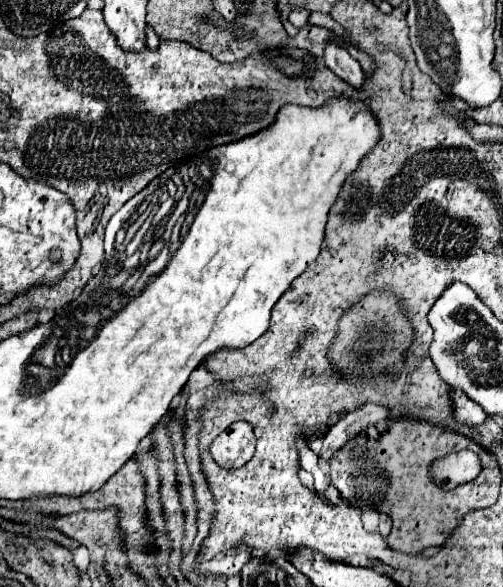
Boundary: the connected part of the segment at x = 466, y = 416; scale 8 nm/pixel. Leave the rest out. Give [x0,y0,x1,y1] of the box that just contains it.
[453,396,487,426]

